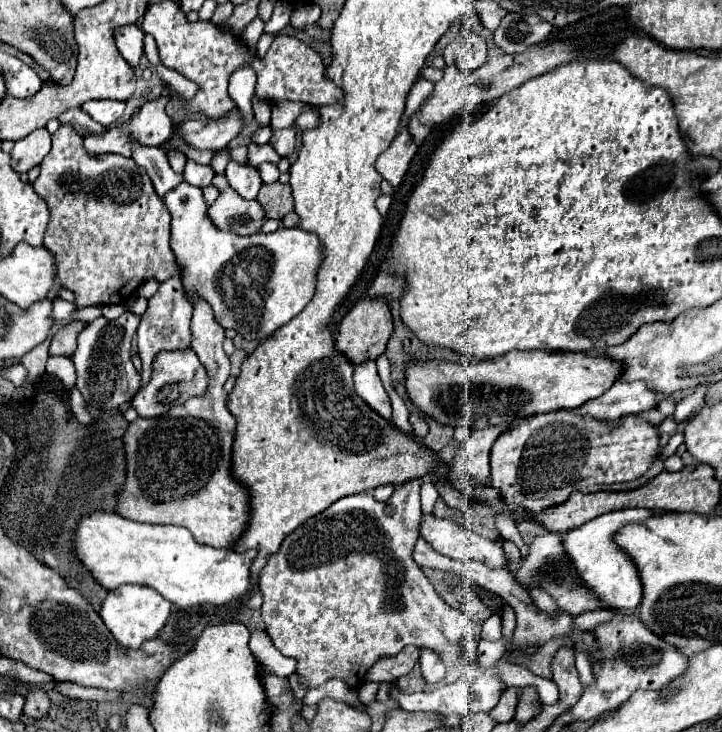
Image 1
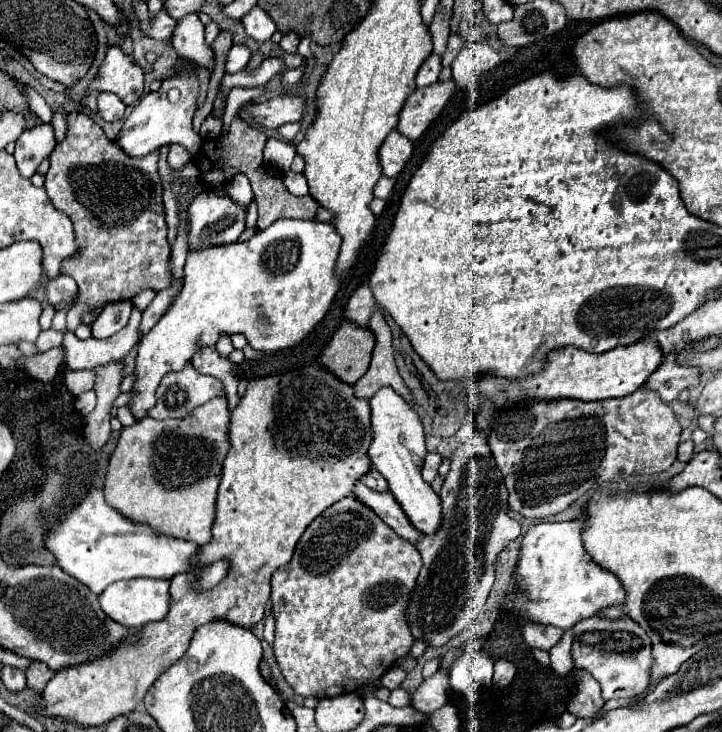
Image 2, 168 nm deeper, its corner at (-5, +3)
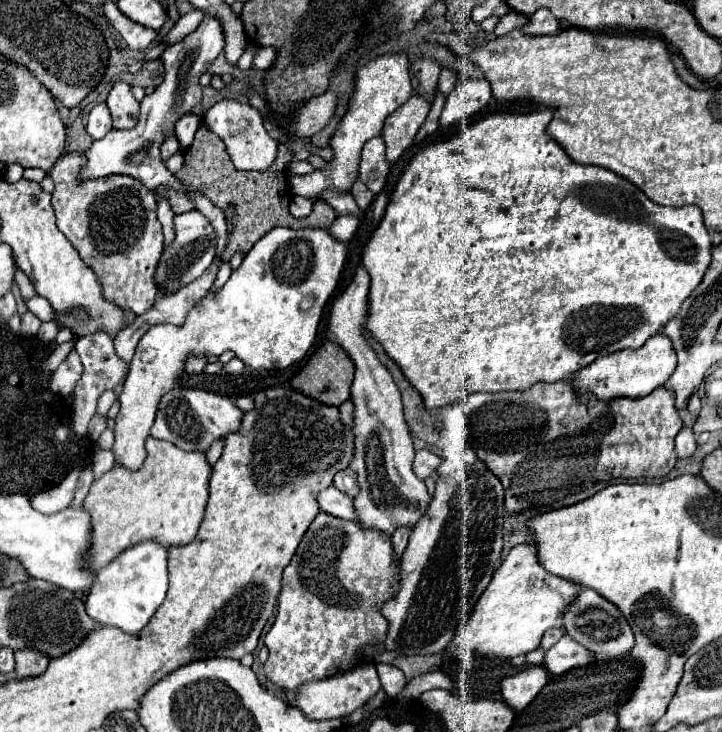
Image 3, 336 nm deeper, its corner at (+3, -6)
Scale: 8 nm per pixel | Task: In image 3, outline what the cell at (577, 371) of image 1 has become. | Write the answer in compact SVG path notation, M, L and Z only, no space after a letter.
M655 333L655 337L651 337L651 341L647 341L647 345L639 347L637 351L625 349L625 351L595 359L587 369L573 375L573 385L579 387L577 391L583 391L583 395L593 393L601 399L605 397L615 399L619 395L621 397L645 397L655 387L667 381L667 377L675 371L675 365L677 365L677 357L675 357L671 341L667 341L663 333Z

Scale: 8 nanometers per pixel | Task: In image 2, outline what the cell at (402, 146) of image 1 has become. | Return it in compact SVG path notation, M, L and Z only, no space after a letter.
M393 130L387 140L379 148L379 162L383 168L383 174L389 178L395 178L407 164L413 152L413 142L405 138L399 130Z

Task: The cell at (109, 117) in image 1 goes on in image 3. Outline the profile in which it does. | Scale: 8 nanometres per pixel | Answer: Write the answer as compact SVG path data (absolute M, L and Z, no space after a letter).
M99 103L91 109L89 121L87 121L87 133L93 139L103 139L111 131L111 115L105 103Z

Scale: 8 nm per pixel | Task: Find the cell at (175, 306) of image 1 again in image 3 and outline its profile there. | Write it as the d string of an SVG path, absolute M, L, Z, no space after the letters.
M191 355L191 357L187 357L187 361L185 361L185 371L187 371L189 375L193 375L193 373L201 373L203 367L205 367L205 363L207 363L205 357Z

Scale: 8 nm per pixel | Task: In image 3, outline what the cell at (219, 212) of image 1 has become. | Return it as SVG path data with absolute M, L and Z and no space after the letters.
M199 211L181 213L181 215L175 215L173 223L175 223L173 245L169 245L163 251L155 277L153 277L157 287L165 287L165 293L177 293L183 285L189 285L191 281L201 277L203 271L207 271L207 267L211 265L211 261L215 257L215 249L217 249L215 229L211 227L211 223L207 221L207 217L203 213L199 213Z

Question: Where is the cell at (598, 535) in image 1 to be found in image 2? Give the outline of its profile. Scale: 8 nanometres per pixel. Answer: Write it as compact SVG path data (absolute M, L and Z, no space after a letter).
M577 518L577 520L553 522L553 524L551 522L541 522L541 524L535 524L525 534L521 554L519 554L519 562L517 562L517 576L521 578L519 588L529 592L529 600L527 598L513 598L511 604L509 604L509 610L513 614L525 616L527 620L539 622L539 624L571 628L583 618L597 616L605 608L625 606L627 594L625 594L623 584L619 584L619 578L615 574L607 572L605 568L599 568L599 564L595 564L595 560L591 560L591 556L587 556L587 550L583 548L585 528L587 528L585 518Z

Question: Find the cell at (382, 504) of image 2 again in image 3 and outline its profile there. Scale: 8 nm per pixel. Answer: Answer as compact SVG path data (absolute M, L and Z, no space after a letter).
M329 485L327 489L319 491L319 507L323 513L329 513L333 517L341 517L341 519L355 519L355 511L353 511L353 499L343 495L341 491L337 491L333 485Z

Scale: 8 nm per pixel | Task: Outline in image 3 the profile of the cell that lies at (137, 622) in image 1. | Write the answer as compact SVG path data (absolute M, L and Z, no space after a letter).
M141 541L139 545L119 553L115 561L95 575L95 585L87 595L85 609L87 615L101 625L113 625L125 633L137 633L149 623L157 607L163 603L167 585L167 545L159 545L159 541Z

